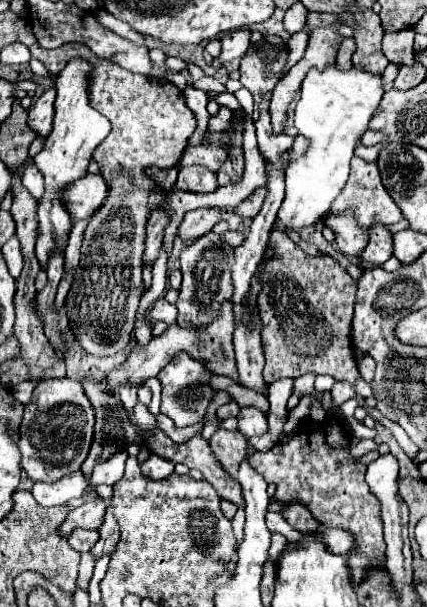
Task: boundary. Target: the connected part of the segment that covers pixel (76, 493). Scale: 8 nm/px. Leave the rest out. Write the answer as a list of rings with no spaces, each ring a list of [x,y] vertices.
[[[78,472],[78,474],[64,476],[60,482],[54,482],[54,484],[36,482],[32,488],[32,496],[40,506],[52,508],[52,506],[62,506],[72,498],[80,498],[86,486],[88,486],[88,480],[84,478],[82,472]]]

